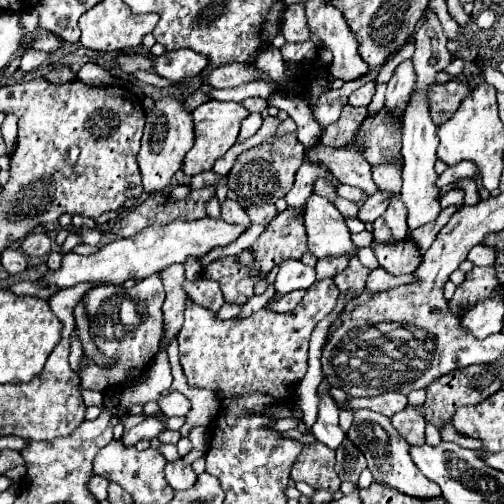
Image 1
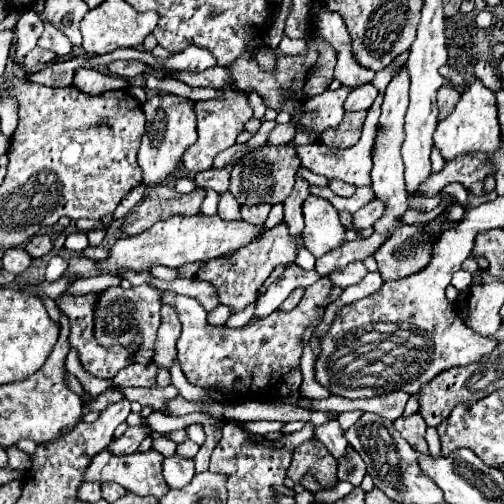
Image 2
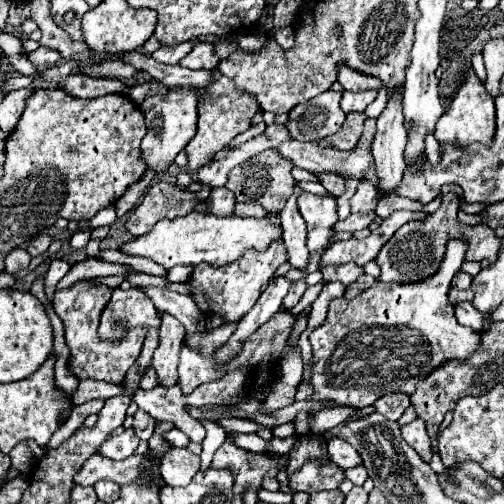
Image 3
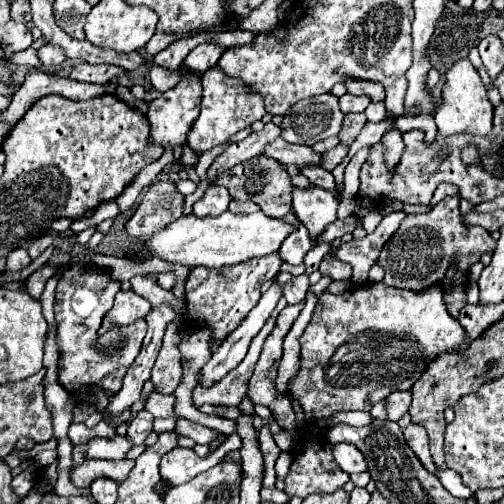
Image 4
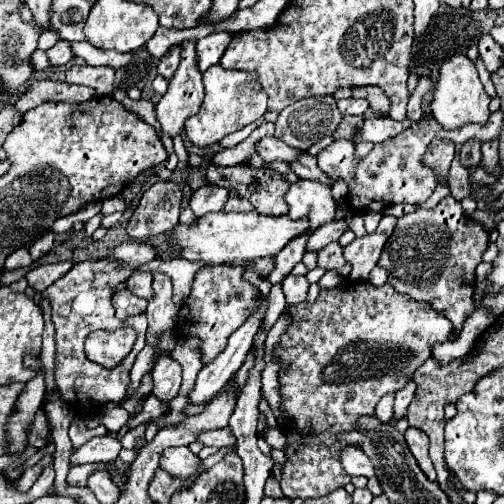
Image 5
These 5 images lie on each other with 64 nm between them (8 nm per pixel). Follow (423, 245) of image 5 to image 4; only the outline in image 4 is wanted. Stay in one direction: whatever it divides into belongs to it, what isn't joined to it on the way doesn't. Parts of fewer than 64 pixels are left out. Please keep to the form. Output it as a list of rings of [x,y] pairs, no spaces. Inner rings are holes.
[[[454,196],[444,198],[428,214],[410,214],[400,228],[384,244],[378,264],[384,268],[384,284],[420,292],[444,280],[444,302],[448,312],[456,318],[460,308],[466,306],[464,286],[468,268],[480,262],[480,256],[494,252],[496,242],[482,226],[466,226],[460,216],[460,202]]]

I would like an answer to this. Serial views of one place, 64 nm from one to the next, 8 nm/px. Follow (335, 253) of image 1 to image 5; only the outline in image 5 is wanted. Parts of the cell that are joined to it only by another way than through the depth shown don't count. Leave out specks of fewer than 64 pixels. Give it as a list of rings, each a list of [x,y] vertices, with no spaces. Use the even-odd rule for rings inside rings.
[[[300,180],[298,184],[292,184],[286,196],[286,202],[290,204],[288,216],[308,218],[310,232],[314,232],[326,222],[332,222],[338,208],[330,188],[310,180]]]

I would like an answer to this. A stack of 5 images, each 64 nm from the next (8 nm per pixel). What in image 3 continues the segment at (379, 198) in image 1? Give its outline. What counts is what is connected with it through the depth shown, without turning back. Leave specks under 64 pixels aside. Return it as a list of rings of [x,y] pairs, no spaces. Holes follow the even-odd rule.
[[[368,212],[368,214],[350,214],[346,220],[340,220],[336,224],[336,230],[348,230],[348,232],[356,232],[356,230],[364,230],[368,228],[372,222],[376,220],[376,212]]]

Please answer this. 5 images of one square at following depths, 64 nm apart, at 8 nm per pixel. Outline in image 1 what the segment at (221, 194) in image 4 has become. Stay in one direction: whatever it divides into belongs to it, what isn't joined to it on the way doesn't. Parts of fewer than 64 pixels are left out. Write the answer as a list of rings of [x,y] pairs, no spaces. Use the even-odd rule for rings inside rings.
[[[226,200],[222,204],[222,220],[228,220],[230,224],[244,224],[246,230],[252,226],[252,222],[248,220],[246,210],[238,202],[234,202],[234,200]]]

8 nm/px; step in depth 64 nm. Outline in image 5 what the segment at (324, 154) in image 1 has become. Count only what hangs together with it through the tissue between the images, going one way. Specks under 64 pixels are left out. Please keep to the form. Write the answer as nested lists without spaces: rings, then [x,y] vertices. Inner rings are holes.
[[[264,138],[264,140],[260,140],[256,150],[262,156],[262,160],[266,160],[266,162],[274,162],[274,160],[296,162],[300,156],[298,148],[288,148],[280,138]]]

